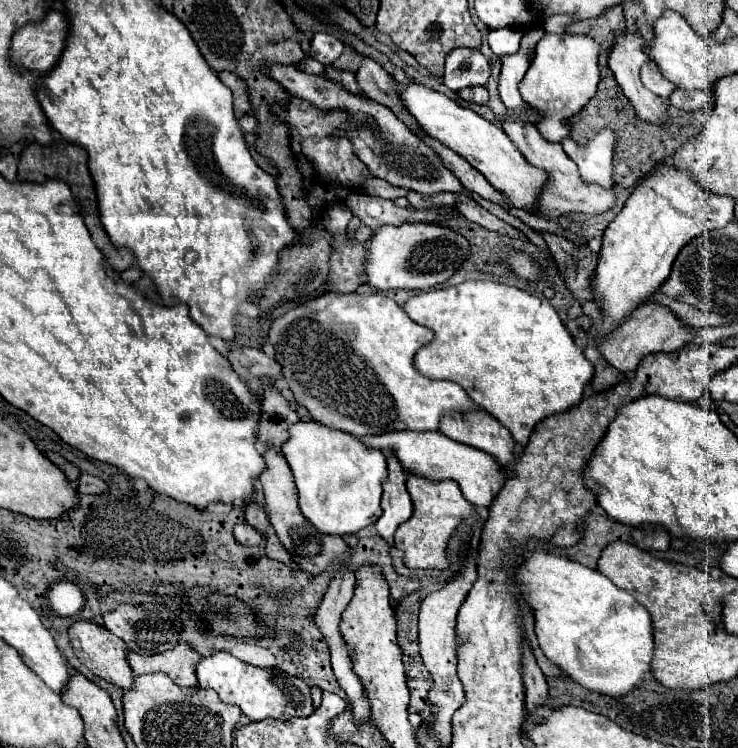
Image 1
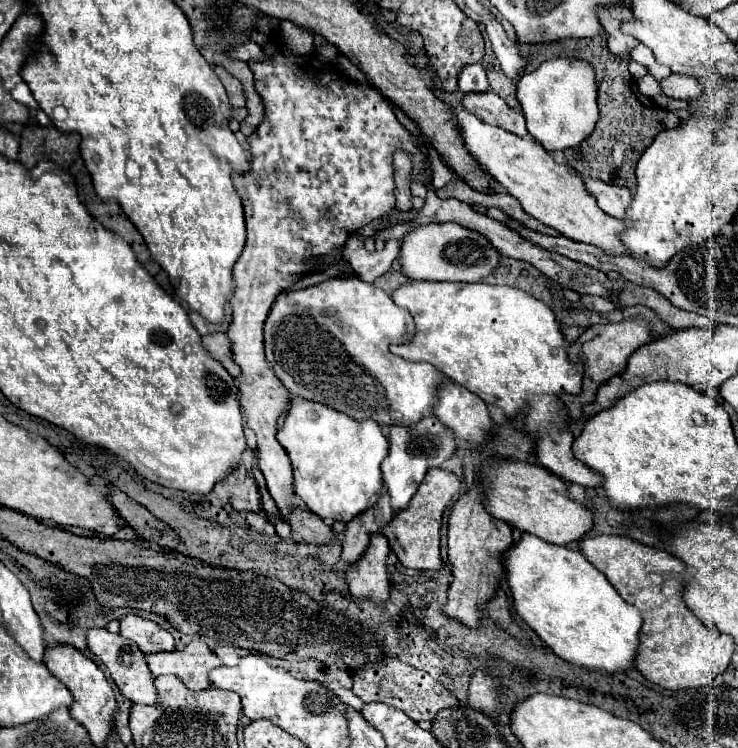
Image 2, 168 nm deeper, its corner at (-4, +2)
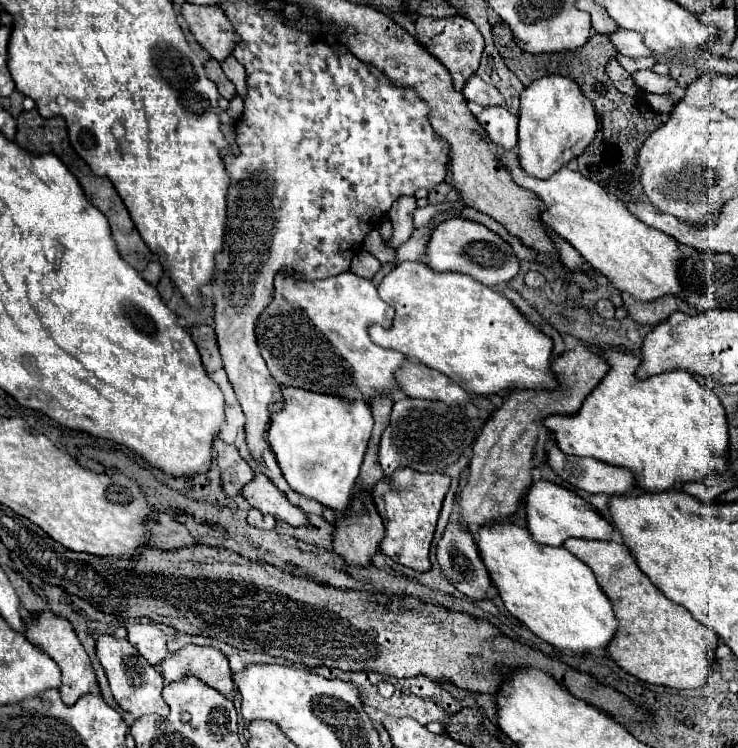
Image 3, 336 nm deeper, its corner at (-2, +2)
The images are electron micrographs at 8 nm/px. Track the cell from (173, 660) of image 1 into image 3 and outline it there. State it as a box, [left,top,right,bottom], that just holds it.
[158,644,234,698]

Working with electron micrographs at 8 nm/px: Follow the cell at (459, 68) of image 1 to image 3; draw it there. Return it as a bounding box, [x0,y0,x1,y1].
[462,74,504,108]

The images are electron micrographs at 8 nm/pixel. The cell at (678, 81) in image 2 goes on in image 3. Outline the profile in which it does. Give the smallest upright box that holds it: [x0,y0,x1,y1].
[632,70,678,94]

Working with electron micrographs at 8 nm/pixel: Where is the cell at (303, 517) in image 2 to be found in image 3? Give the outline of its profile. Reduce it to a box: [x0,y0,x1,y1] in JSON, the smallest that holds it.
[242,472,308,526]

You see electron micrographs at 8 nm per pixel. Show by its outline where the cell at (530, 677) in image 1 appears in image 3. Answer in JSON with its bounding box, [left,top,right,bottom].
[436,520,492,600]

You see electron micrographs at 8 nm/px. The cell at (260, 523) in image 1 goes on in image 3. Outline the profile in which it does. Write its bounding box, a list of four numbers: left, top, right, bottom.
[214,438,254,498]

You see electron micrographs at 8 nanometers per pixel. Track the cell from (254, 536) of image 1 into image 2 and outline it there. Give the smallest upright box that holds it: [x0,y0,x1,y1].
[246,512,274,536]

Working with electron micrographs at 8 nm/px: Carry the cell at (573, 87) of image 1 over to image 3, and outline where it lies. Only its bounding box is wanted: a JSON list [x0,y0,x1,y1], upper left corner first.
[518,76,598,178]

